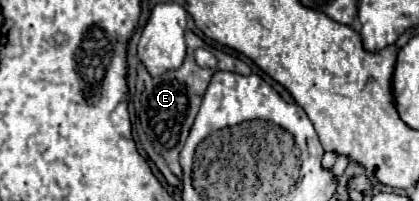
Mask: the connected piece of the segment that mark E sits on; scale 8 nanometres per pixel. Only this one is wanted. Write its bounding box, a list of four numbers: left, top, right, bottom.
[136,30,214,178]

